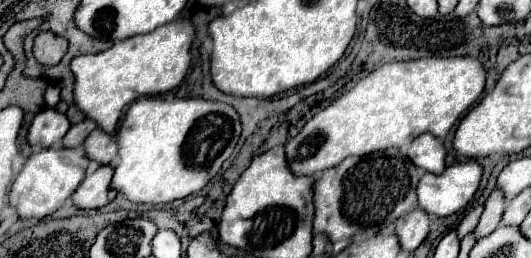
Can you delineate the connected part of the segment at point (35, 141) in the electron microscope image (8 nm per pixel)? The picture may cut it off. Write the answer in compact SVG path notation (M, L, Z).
M45 107L35 115L35 121L31 121L29 131L27 131L27 141L31 147L55 147L61 143L65 133L69 131L69 121L63 113Z

